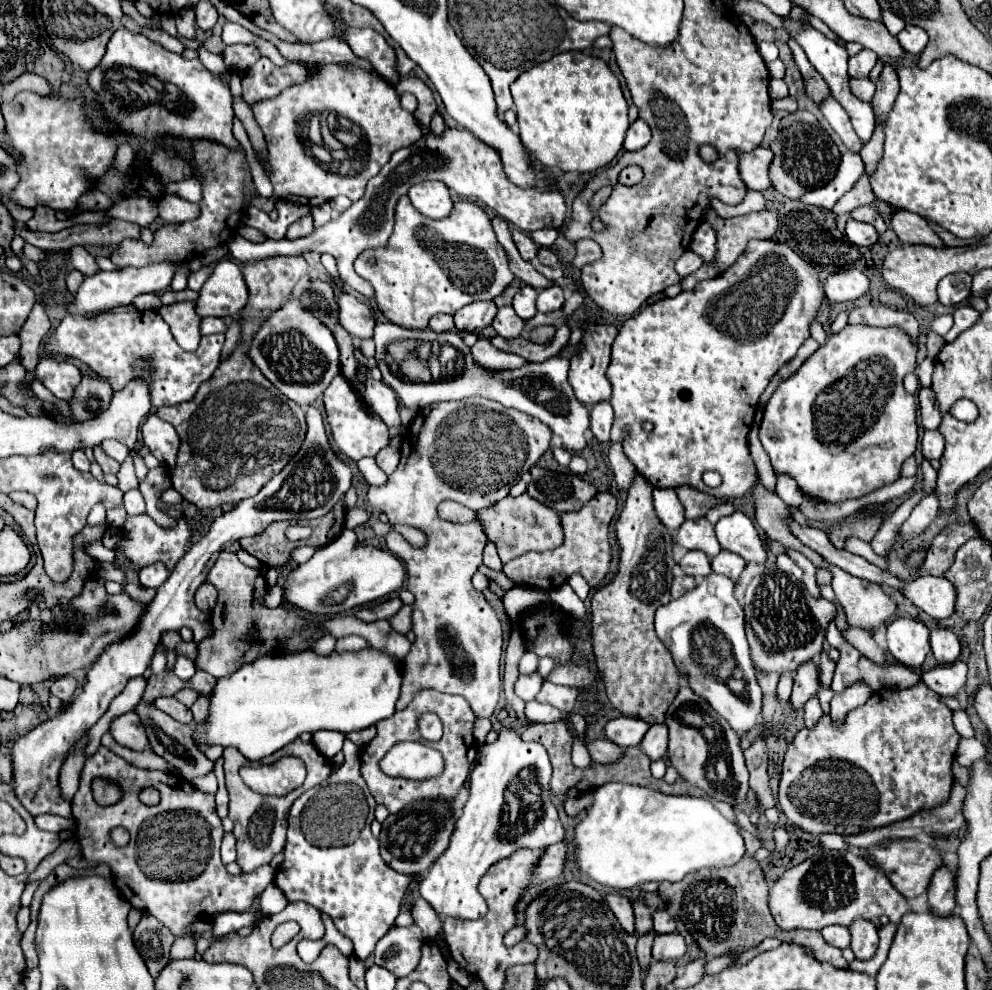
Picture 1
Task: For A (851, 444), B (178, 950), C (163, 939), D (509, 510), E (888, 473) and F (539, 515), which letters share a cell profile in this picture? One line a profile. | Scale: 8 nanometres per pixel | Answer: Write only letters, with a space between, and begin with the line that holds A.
A E
B
C
D F

